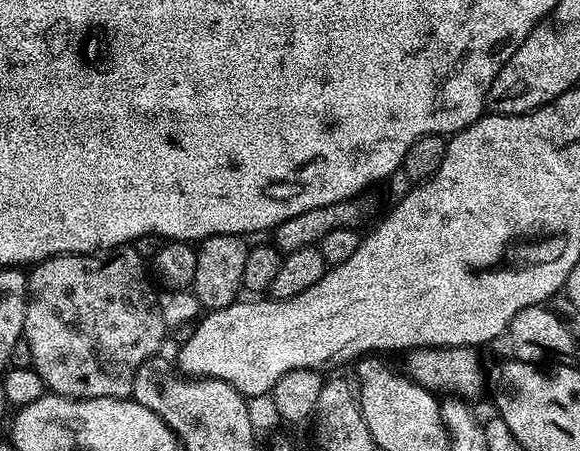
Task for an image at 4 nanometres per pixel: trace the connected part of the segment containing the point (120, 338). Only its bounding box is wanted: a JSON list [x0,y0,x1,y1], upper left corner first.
[22,244,166,398]

